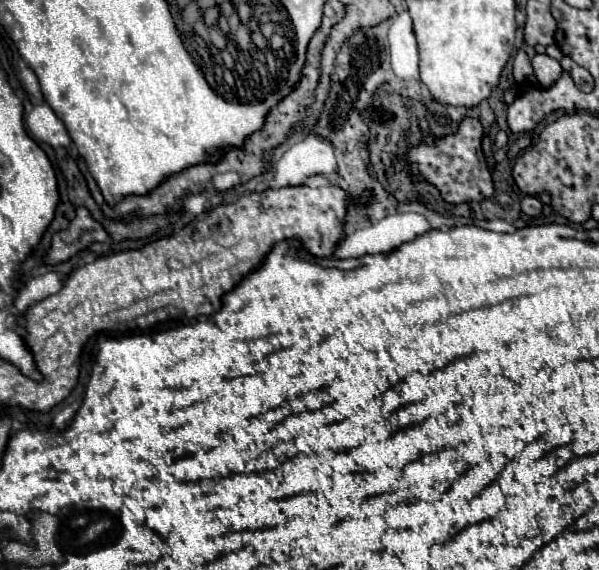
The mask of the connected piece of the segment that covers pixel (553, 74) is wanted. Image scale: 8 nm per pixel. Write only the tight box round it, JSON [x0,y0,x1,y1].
[532,54,562,86]

